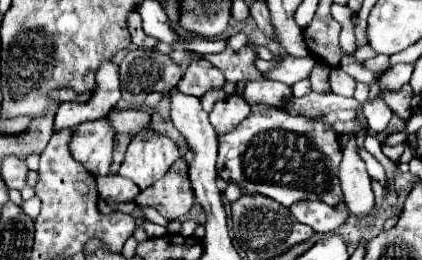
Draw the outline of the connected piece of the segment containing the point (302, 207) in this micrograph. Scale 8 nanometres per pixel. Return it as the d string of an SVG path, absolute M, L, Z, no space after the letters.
M300 201L290 207L290 213L304 225L310 225L316 233L332 233L338 229L348 213L338 211L336 207L330 207L320 201Z

